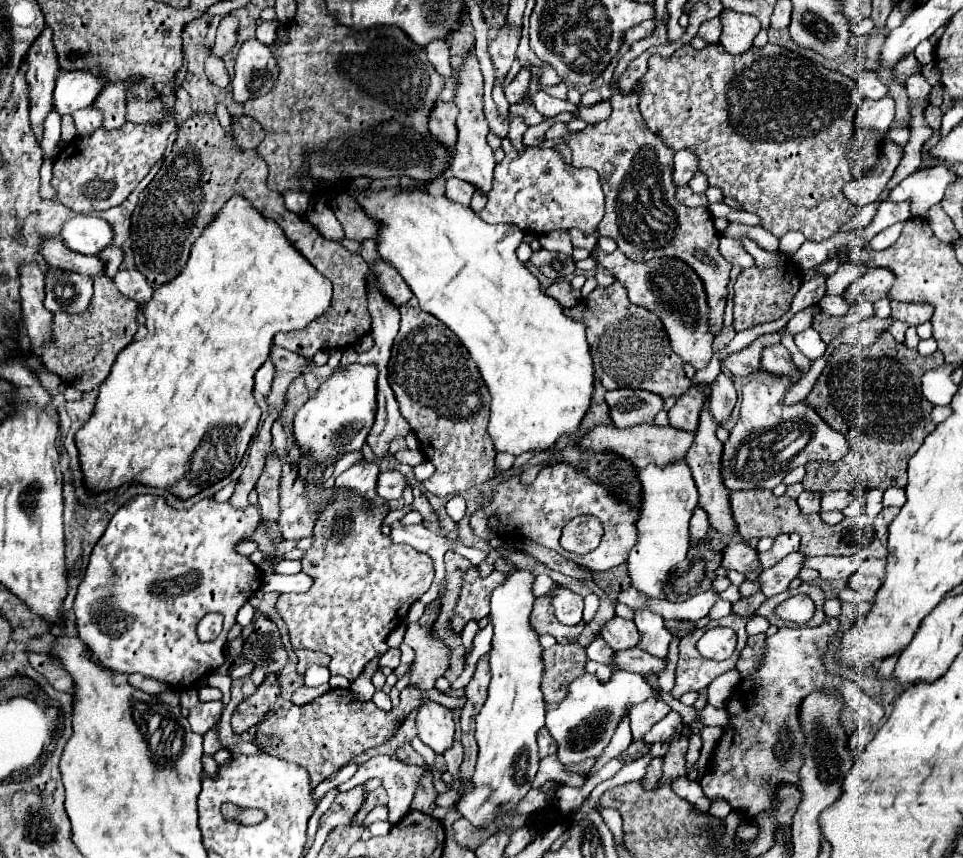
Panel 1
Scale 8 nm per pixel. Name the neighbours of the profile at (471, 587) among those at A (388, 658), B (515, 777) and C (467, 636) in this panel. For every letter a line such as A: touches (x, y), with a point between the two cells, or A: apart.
A: apart
B: touches (491, 595)
C: touches (467, 624)

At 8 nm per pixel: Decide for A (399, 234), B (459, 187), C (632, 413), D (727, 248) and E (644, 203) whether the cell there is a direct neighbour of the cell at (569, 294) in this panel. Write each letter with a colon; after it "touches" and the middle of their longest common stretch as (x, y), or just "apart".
A: touches (554, 299)
B: apart
C: apart
D: apart
E: apart

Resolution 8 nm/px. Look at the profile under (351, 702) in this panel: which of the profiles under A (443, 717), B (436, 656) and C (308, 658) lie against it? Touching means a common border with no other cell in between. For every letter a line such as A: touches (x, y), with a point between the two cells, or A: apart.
A: touches (436, 703)
B: touches (420, 688)
C: apart

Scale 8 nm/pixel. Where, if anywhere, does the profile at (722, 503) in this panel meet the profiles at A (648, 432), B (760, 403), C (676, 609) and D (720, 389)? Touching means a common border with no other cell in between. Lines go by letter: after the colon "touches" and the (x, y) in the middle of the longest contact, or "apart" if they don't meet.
A: touches (690, 446)
B: touches (720, 470)
C: apart
D: touches (711, 409)

